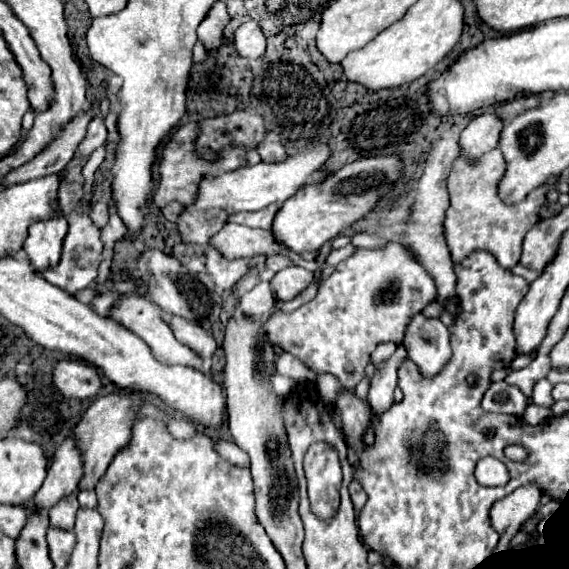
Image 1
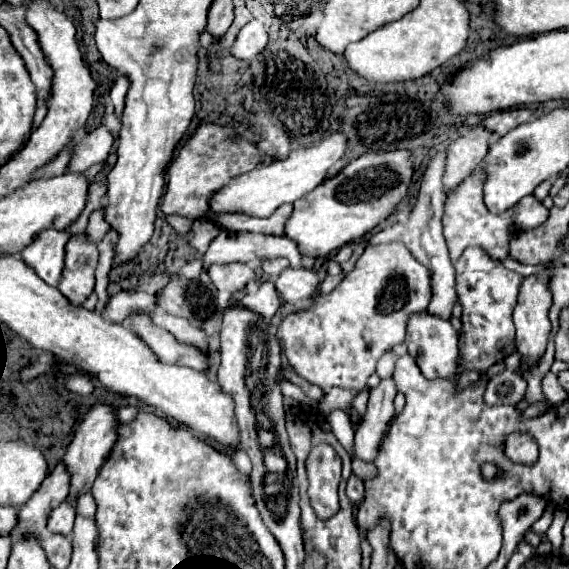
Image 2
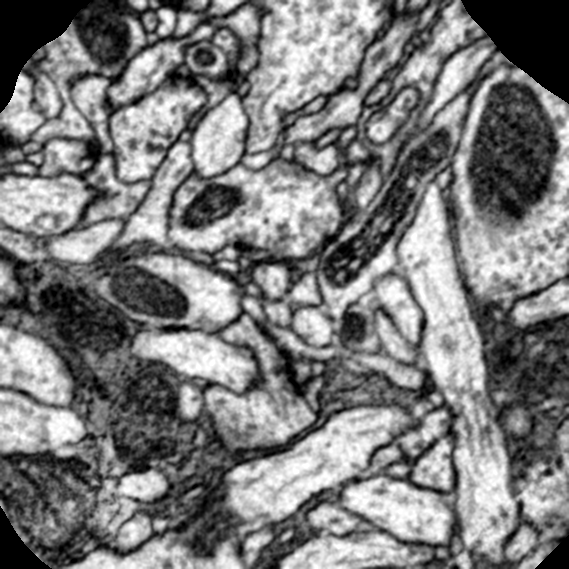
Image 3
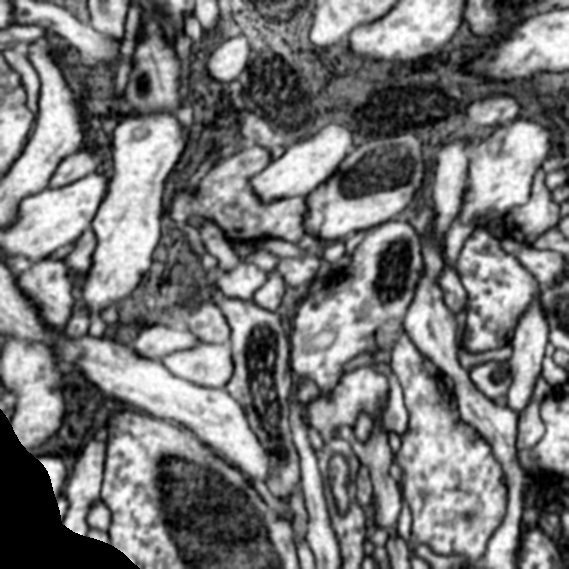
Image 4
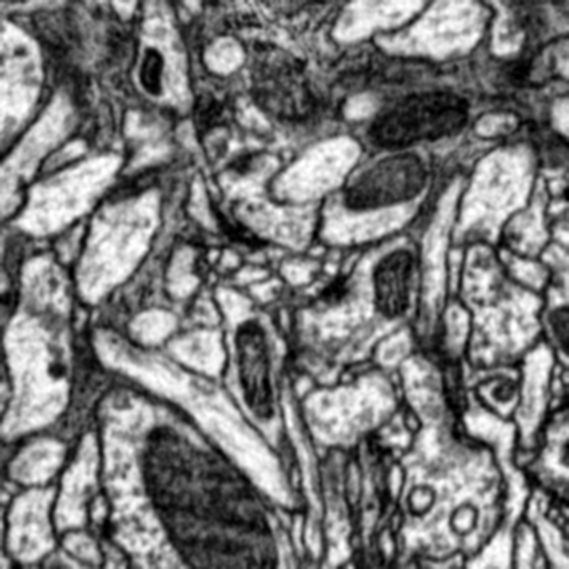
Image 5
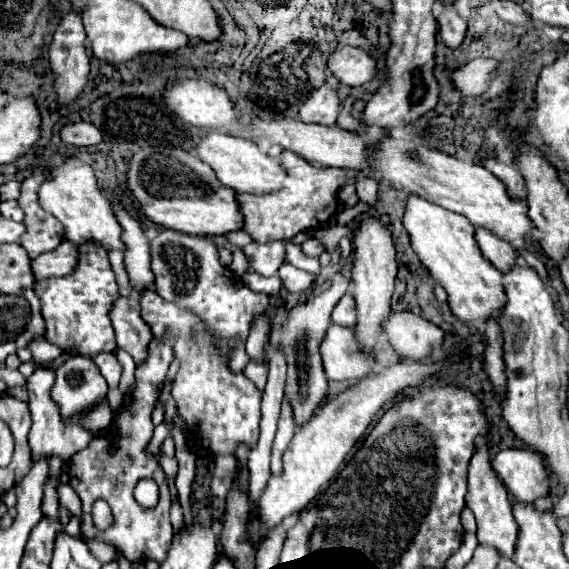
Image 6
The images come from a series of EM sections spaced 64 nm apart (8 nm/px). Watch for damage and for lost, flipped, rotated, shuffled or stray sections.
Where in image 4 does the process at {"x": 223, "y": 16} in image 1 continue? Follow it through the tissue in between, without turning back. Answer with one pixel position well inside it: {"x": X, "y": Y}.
{"x": 208, "y": 11}

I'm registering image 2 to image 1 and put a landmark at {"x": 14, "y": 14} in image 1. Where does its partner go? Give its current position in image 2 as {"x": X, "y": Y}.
{"x": 25, "y": 16}

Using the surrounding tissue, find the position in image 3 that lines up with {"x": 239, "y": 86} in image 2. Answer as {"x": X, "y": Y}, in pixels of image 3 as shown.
{"x": 176, "y": 457}

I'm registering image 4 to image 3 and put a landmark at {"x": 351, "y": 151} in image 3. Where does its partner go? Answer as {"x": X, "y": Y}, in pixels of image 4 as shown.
{"x": 338, "y": 425}

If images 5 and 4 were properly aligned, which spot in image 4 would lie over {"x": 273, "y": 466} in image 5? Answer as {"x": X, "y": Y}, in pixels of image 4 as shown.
{"x": 276, "y": 465}

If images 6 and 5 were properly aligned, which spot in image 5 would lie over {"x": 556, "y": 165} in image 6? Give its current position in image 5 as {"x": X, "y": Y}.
{"x": 8, "y": 149}

